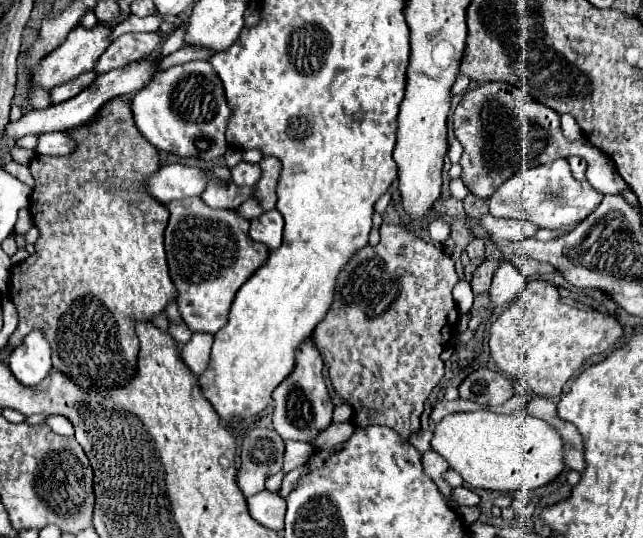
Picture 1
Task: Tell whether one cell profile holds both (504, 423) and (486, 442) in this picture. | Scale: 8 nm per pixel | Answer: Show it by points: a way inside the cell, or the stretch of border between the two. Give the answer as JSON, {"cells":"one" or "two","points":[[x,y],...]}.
{"cells":"one","points":[[500,440]]}

